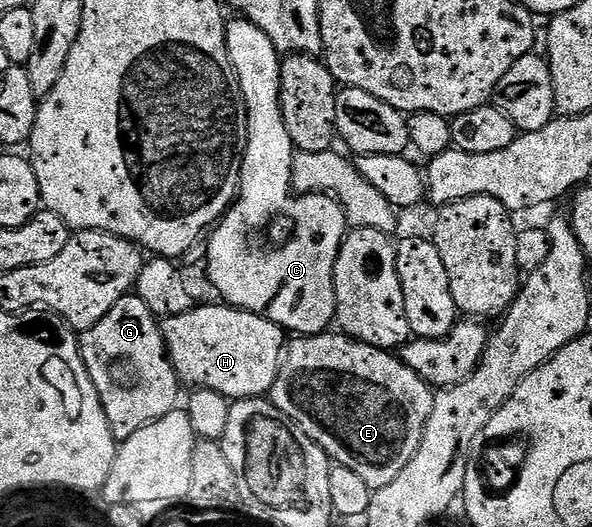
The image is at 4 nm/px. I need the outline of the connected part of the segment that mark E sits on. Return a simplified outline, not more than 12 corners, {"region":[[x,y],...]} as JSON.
{"region":[[340,331],[285,344],[270,399],[375,491],[434,389]]}

